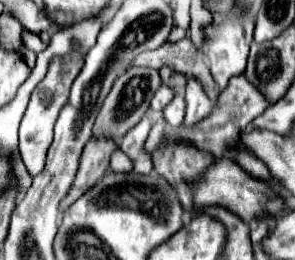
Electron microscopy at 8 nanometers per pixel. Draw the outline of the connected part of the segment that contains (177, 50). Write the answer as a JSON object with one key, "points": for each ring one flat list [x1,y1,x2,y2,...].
{"points":[[186,36,184,40,176,42,176,44,164,44,156,50,150,52,142,52,140,56,134,58,132,66,148,66,148,68,172,68,174,72,180,72,186,78,196,78,200,80,204,92,208,92,208,98,216,104,220,90,216,88,216,82,208,70,206,64,206,56,204,52,192,44,190,36]]}

